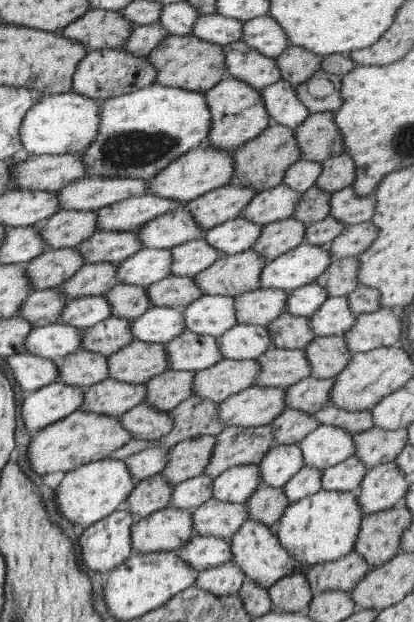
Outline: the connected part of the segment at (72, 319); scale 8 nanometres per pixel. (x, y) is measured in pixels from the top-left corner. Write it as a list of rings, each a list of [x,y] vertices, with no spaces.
[[[91,295],[69,300],[61,310],[58,322],[63,325],[88,328],[111,315],[108,299],[103,295]]]

